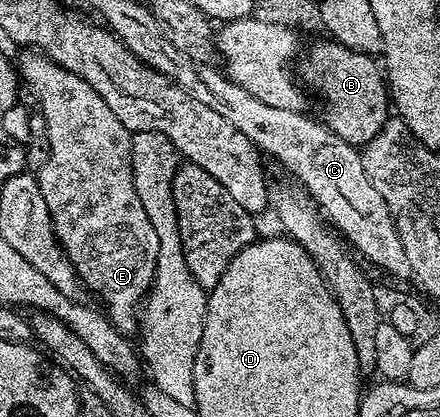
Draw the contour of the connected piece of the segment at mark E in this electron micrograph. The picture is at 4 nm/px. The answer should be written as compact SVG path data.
M22 51L17 54L17 57L19 61L17 61L16 65L17 72L20 74L25 88L27 85L38 96L37 108L42 112L46 120L46 130L50 140L50 158L48 163L44 163L42 169L37 170L36 176L40 191L48 203L48 211L54 224L54 234L58 237L58 244L61 245L62 252L66 254L66 257L72 263L72 267L78 272L79 281L82 282L87 290L91 289L106 304L104 309L111 323L122 333L127 335L133 334L133 329L135 332L140 325L140 306L146 294L150 292L150 285L154 282L156 255L160 249L160 243L156 239L156 231L152 231L152 223L148 223L148 219L144 215L144 207L140 207L140 199L136 195L136 187L132 183L132 159L130 158L131 132L124 127L124 123L120 123L120 119L116 119L116 115L112 115L112 107L108 107L108 103L104 103L104 99L100 99L98 92L82 79L80 75L60 67L51 57L47 57L45 53Z

